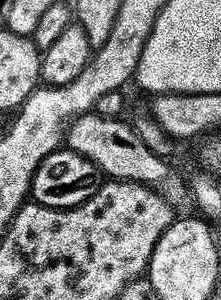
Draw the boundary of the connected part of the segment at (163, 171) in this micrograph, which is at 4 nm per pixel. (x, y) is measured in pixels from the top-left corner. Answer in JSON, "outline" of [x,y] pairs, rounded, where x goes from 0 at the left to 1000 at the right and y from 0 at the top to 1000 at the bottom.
{"outline":[[[380,377],[339,393],[308,420],[294,457],[299,493],[412,530],[471,587],[516,600],[615,603],[729,647],[751,670],[805,677],[846,657],[846,617],[783,580],[769,540],[751,527],[665,503],[647,463],[611,450],[579,400],[520,390],[457,390],[443,377]]]}

